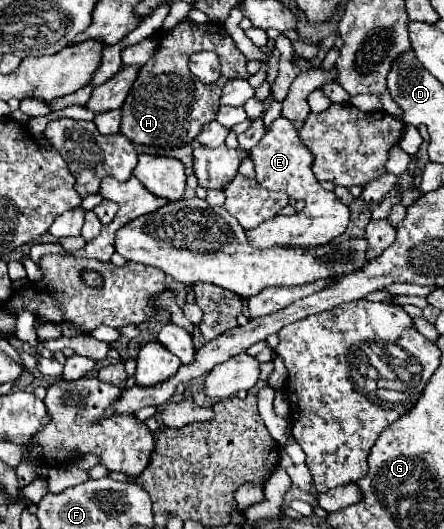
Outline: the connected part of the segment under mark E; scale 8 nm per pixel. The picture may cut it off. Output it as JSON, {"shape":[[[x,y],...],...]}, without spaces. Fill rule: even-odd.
{"shape":[[[280,116],[270,130],[264,134],[260,144],[250,150],[252,162],[256,166],[256,180],[268,190],[280,190],[296,200],[304,200],[306,208],[294,216],[278,216],[262,222],[258,228],[248,230],[248,240],[256,248],[274,248],[274,246],[318,246],[330,244],[334,238],[342,236],[348,226],[348,206],[344,206],[334,192],[326,192],[312,172],[312,152],[298,138],[298,130],[290,120]]]}

